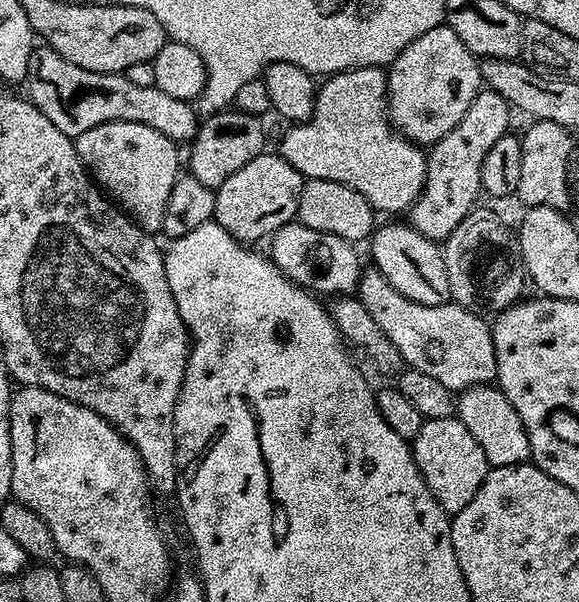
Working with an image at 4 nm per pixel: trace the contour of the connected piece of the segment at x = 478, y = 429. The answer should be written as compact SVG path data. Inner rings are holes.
M493 384L469 386L460 391L455 398L455 416L475 436L479 448L483 448L483 456L487 456L490 467L518 466L521 462L529 462L529 441L523 428L523 420L519 420L519 412L511 408L511 400L503 396L503 392Z

